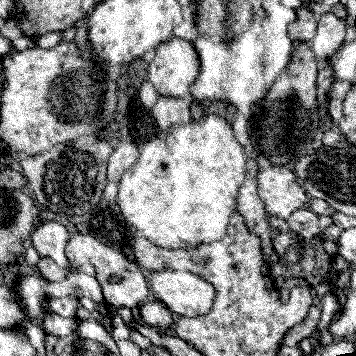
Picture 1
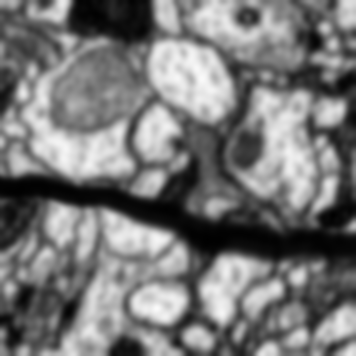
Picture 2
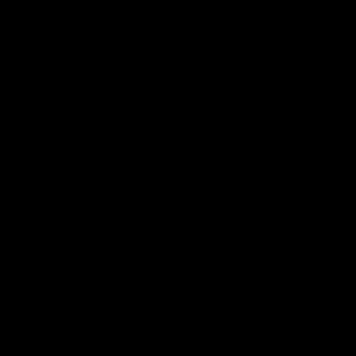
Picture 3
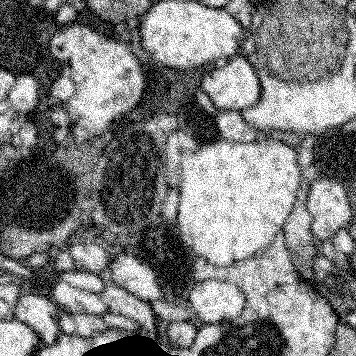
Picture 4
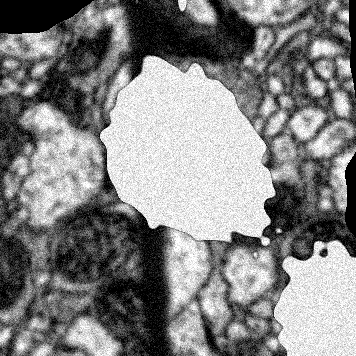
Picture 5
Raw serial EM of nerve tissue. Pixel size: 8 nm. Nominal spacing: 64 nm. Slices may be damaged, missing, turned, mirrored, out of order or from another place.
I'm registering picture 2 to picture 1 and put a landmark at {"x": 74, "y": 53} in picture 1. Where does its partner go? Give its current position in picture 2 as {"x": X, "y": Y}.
{"x": 242, "y": 96}

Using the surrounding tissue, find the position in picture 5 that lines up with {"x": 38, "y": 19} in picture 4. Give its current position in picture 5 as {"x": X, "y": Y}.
{"x": 2, "y": 94}

